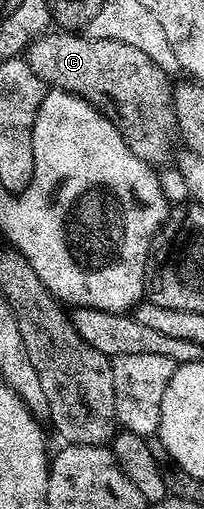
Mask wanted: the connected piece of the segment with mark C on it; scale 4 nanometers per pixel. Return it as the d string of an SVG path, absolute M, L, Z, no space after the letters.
M46 31L27 48L29 66L46 86L75 93L90 103L117 109L115 124L131 151L148 158L149 145L165 137L165 129L173 129L174 80L160 65L128 43L111 38L90 37L77 31Z

